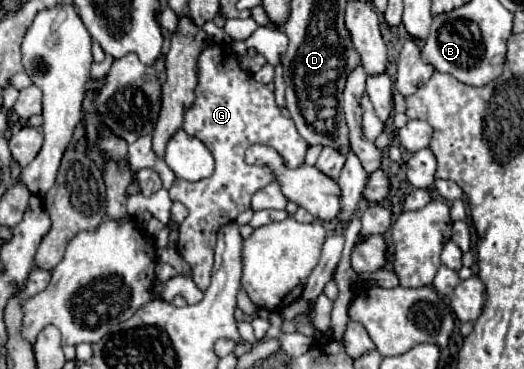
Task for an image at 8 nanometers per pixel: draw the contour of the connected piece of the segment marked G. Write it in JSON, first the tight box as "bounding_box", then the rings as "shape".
{"bounding_box":[169,42,309,290],"shape":[[[209,42],[197,60],[197,86],[195,100],[185,108],[183,130],[197,136],[213,154],[215,170],[209,178],[189,182],[177,178],[169,190],[173,200],[179,200],[189,208],[189,216],[179,226],[177,252],[191,266],[193,280],[199,290],[207,290],[210,284],[211,268],[214,264],[217,230],[237,218],[251,206],[251,196],[275,182],[275,174],[269,166],[245,164],[245,150],[253,144],[263,144],[279,152],[287,168],[297,168],[305,162],[309,148],[303,136],[295,130],[291,118],[285,118],[275,104],[275,96],[267,86],[255,82],[253,74],[239,66],[239,60],[229,44]]]}

